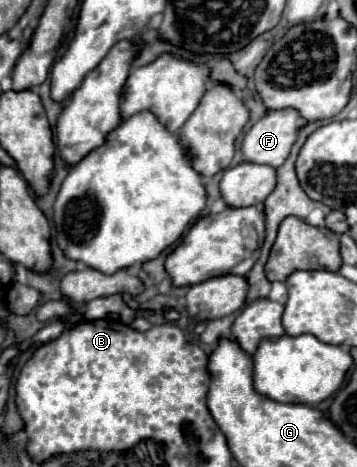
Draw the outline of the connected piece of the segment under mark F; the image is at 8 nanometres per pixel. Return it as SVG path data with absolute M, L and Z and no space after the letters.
M295 109L267 111L241 141L245 161L277 169L287 159L301 125L303 121Z

